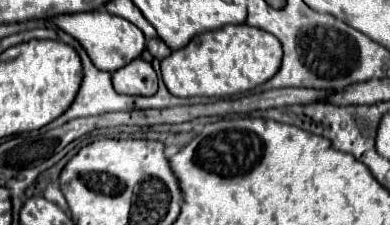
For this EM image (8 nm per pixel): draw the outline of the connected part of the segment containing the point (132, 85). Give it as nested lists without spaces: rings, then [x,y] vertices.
[[[138,58],[112,74],[112,86],[120,94],[152,96],[158,90],[158,76],[150,62]]]

